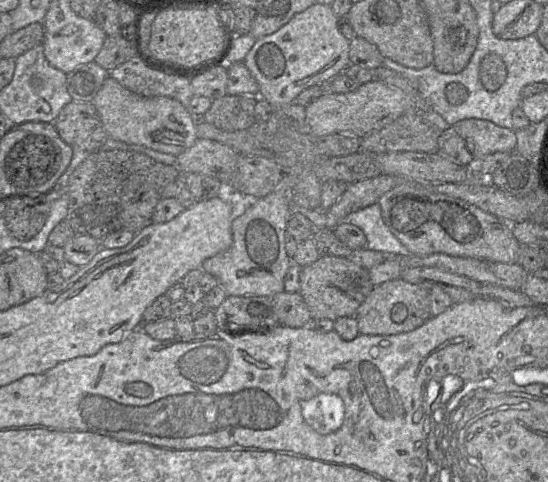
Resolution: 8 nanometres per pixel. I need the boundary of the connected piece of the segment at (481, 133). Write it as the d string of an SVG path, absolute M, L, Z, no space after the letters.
M475 118L458 121L453 128L466 142L474 164L495 152L516 152L517 140L513 129Z

